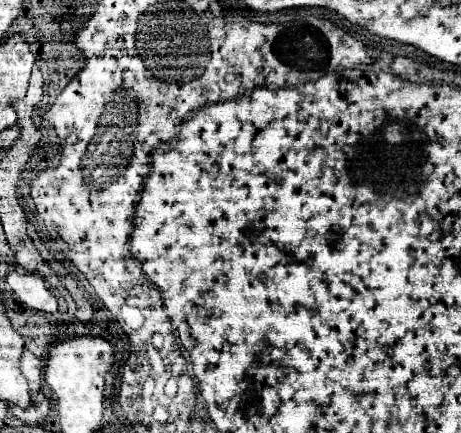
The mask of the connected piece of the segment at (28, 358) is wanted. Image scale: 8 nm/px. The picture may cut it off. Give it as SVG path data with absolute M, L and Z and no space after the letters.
M24 351L22 353L22 363L20 369L24 373L24 377L30 383L30 393L36 395L40 393L40 383L42 383L42 373L44 373L44 363L40 357L36 357L32 351Z

